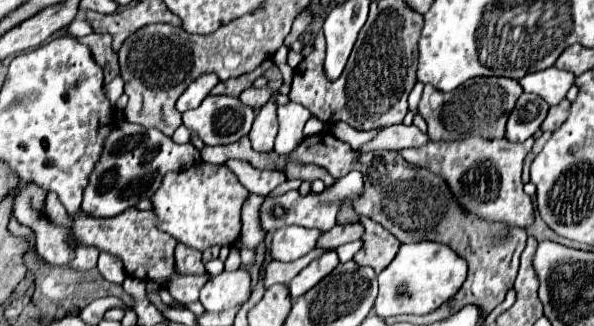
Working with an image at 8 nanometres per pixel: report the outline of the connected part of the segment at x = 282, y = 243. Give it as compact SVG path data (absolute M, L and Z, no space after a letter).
M300 225L282 227L272 235L272 241L270 241L272 259L296 261L316 247L316 241L320 239L320 235L322 231L316 227L314 229L300 227Z

